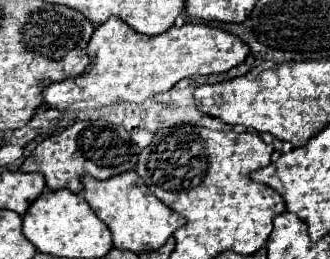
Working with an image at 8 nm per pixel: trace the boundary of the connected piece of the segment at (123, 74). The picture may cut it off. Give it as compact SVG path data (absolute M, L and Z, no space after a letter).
M109 18L107 22L103 22L91 36L89 44L87 44L87 56L89 56L89 68L75 78L67 78L63 82L51 82L45 90L43 90L43 102L45 108L53 108L59 112L67 112L67 110L91 110L91 108L103 108L103 106L111 106L111 104L119 104L119 102L131 102L131 104L141 104L147 98L153 98L155 94L167 92L169 88L173 88L173 84L177 84L179 80L187 78L187 76L195 76L195 74L219 74L219 72L227 72L233 66L241 64L245 60L245 56L249 54L249 46L243 44L237 36L231 36L225 30L219 28L211 28L205 24L185 24L181 28L169 28L167 32L159 34L159 36L145 36L135 32L131 26L127 26L123 20L119 18Z

